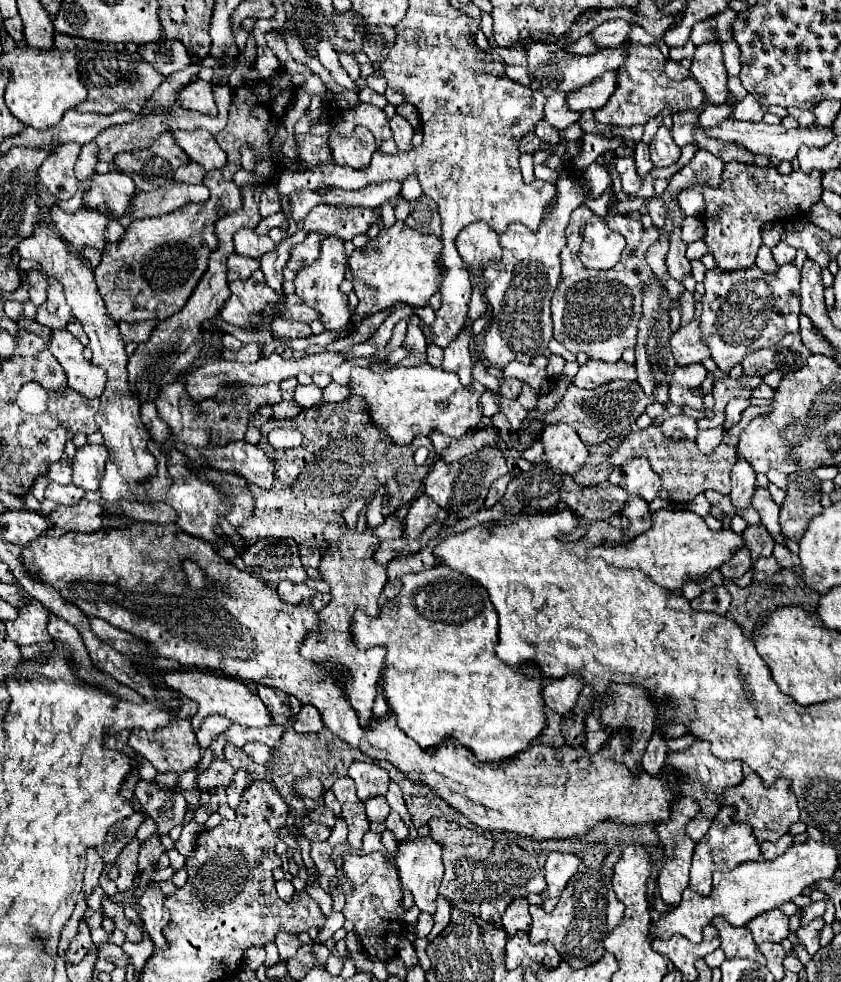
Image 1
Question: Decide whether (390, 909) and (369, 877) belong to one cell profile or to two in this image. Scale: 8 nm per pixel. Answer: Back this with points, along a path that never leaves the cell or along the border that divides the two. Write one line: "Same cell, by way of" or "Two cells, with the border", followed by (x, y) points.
Same cell, by way of (387, 892)

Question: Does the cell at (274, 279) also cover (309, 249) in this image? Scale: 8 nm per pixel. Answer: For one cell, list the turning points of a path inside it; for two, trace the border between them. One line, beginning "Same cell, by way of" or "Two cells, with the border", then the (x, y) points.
Two cells, with the border (287, 267), (287, 263), (292, 248), (296, 244), (303, 242), (306, 239), (307, 235)

